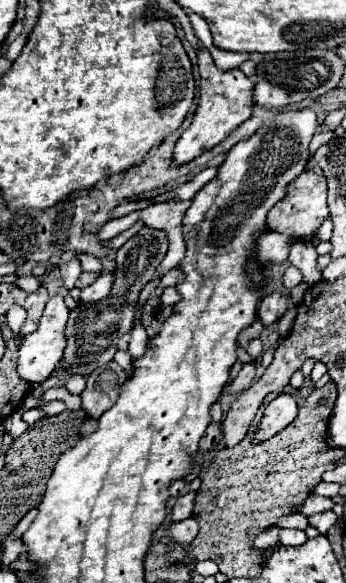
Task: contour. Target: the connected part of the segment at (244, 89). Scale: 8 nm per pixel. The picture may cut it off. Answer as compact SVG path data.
M202 43L198 47L198 67L200 67L200 101L192 125L182 133L182 137L176 143L176 151L174 151L176 165L192 161L204 151L216 147L224 137L228 137L240 123L244 123L252 115L252 107L254 107L252 81L240 69L230 69L230 71L216 69L208 49Z

